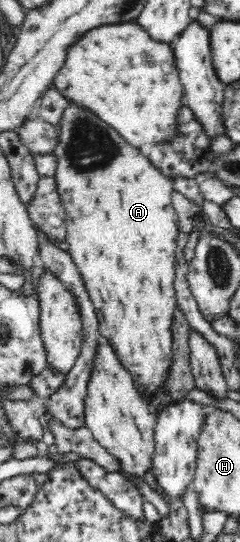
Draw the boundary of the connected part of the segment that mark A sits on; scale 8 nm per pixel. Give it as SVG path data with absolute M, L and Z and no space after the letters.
M68 100L57 128L58 140L52 151L57 160L54 180L66 211L69 256L78 267L97 312L101 334L115 348L143 394L155 395L163 387L173 361L171 322L177 304L173 279L179 235L178 216L172 206L174 178L163 174L93 110L73 100Z

